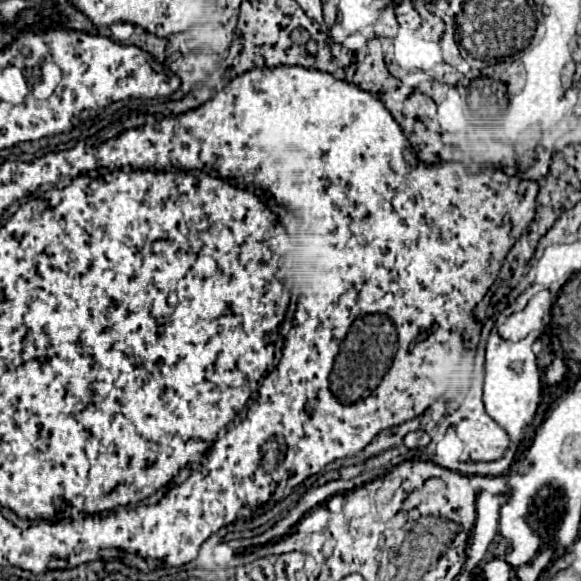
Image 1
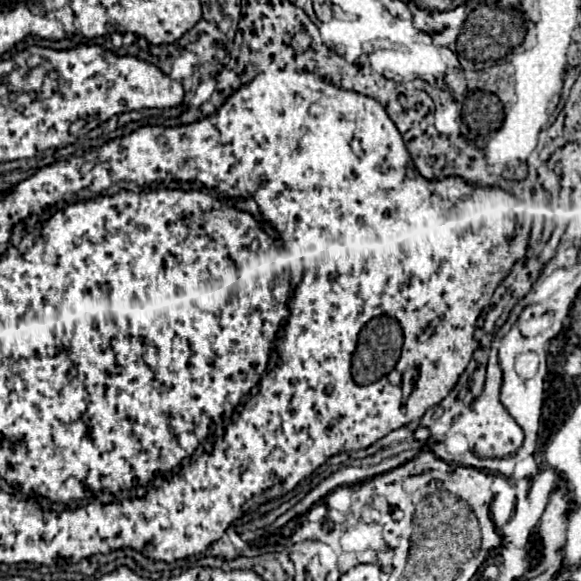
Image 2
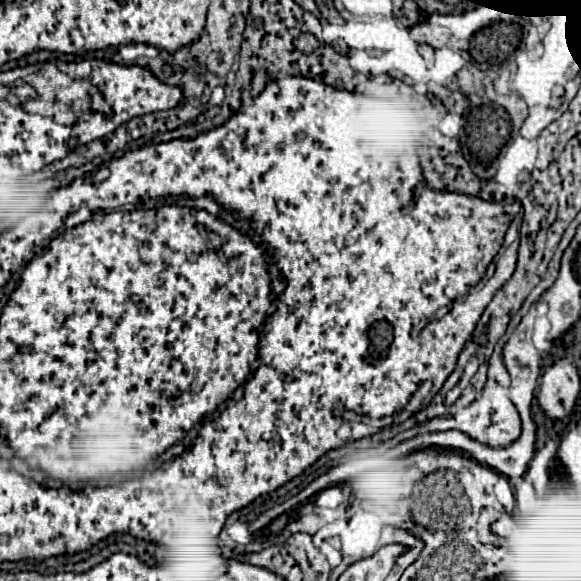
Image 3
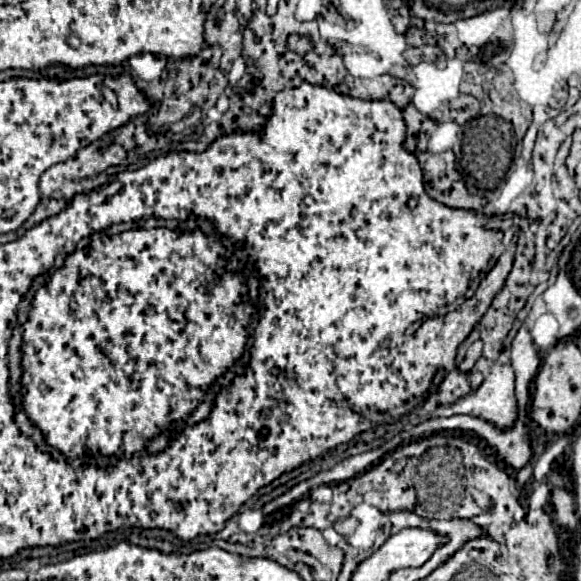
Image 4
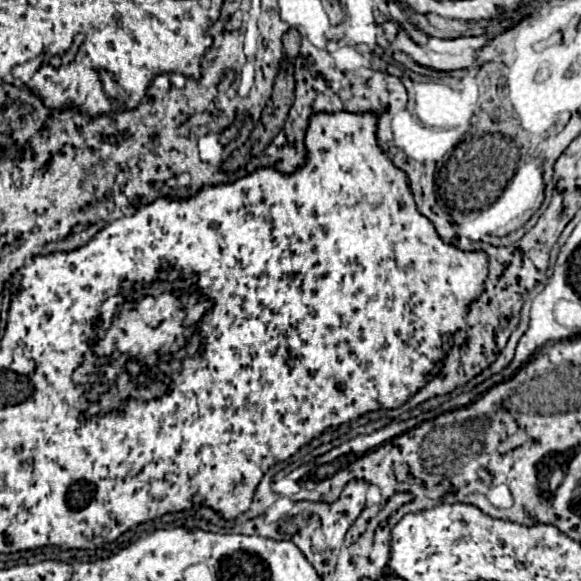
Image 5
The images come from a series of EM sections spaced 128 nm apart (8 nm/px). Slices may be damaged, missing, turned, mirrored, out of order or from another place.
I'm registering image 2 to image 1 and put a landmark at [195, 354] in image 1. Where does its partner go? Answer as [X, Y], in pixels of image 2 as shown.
[201, 353]

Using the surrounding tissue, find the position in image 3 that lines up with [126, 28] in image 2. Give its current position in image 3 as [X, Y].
[132, 27]

